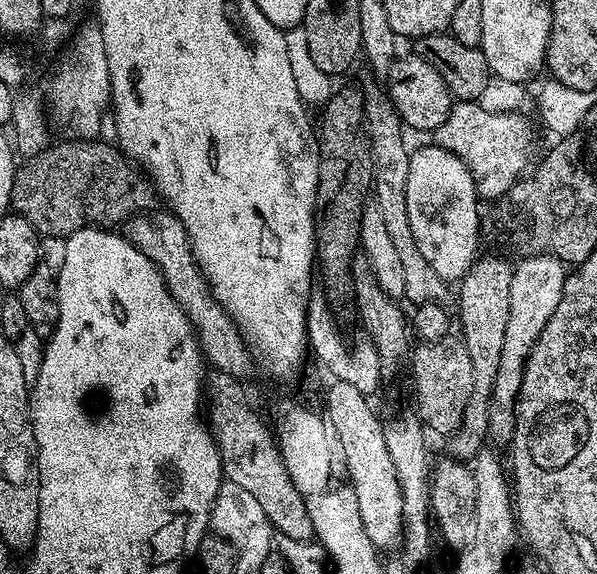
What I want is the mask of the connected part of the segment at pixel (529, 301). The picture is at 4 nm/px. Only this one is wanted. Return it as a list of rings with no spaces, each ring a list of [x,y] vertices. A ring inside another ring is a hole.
[[[529,255],[513,266],[510,281],[510,321],[506,321],[506,338],[502,340],[502,361],[498,361],[498,373],[492,386],[488,426],[489,436],[493,440],[496,438],[500,443],[507,444],[516,428],[516,398],[522,385],[524,366],[542,329],[546,329],[546,321],[550,321],[558,301],[562,301],[565,278],[566,264],[555,255]]]

